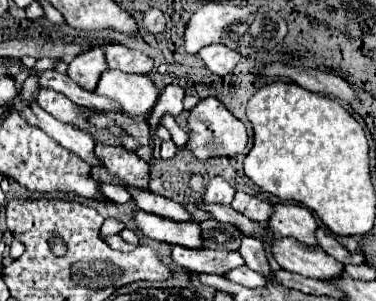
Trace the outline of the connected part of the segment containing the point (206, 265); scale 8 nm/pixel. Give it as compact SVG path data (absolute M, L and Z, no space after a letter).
M171 246L171 260L175 266L181 266L185 270L197 270L219 276L245 264L239 252L209 250L209 248L205 248L203 252L191 252L189 248L179 248L179 246Z

